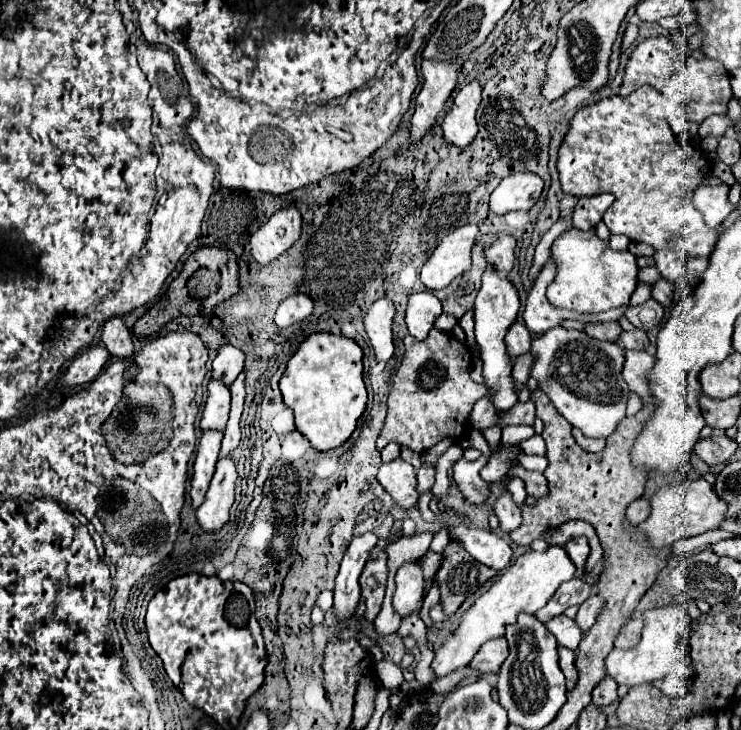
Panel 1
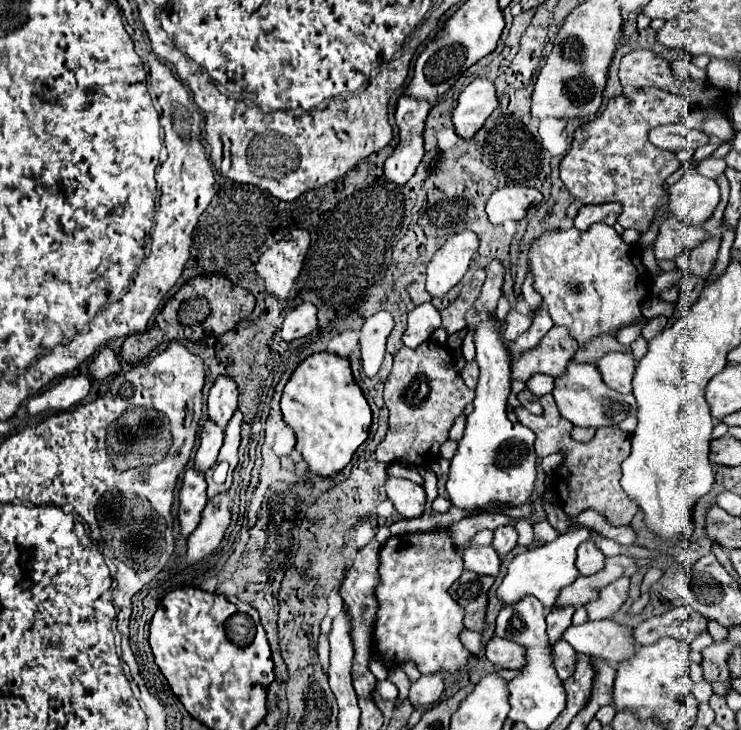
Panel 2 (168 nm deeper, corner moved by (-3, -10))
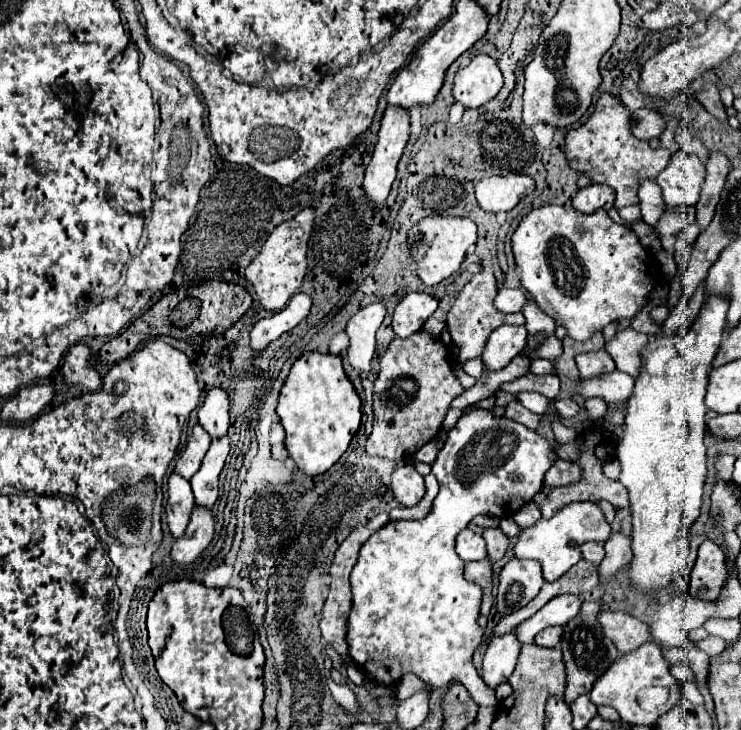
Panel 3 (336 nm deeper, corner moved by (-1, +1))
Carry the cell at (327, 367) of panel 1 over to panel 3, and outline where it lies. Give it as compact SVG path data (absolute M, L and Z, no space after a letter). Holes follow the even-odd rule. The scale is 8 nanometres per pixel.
M318 350L302 354L280 390L278 416L286 430L286 448L298 468L308 476L318 476L330 470L348 450L362 420L362 402L350 378L342 368L342 358L322 354Z

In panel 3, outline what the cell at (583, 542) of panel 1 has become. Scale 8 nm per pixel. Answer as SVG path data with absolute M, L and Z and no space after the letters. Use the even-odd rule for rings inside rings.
M586 542L582 544L582 558L586 562L592 562L594 566L598 566L604 558L604 548L602 548L602 542Z

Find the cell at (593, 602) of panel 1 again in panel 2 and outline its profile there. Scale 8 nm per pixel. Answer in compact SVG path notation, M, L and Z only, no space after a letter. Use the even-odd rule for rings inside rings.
M618 577L612 583L608 583L606 587L602 587L600 597L586 605L588 619L594 621L594 619L612 617L622 607L622 603L628 599L628 589L630 589L628 577Z

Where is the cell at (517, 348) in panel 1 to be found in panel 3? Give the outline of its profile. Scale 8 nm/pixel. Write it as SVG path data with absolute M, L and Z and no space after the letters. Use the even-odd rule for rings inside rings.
M500 288L498 296L494 300L496 308L504 314L512 314L512 312L520 312L526 304L526 296L522 294L522 290L508 290L508 288Z

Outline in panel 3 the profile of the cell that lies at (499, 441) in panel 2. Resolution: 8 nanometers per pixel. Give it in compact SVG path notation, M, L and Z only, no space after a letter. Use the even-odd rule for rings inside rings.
M470 408L464 412L458 424L448 432L446 444L432 464L432 474L440 482L440 492L430 514L418 522L388 522L360 548L360 558L350 576L354 600L346 638L350 644L350 656L362 670L370 672L376 682L386 686L400 682L406 672L414 672L430 686L446 686L458 680L466 686L478 706L494 706L498 702L470 662L484 636L484 630L476 624L482 590L464 580L464 562L454 552L454 540L478 514L498 518L514 516L542 490L544 474L556 458L558 456L548 442L524 424L516 424L506 416L494 416L484 408Z

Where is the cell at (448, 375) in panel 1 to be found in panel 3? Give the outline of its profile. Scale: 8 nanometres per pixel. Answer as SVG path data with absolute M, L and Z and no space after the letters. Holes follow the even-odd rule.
M420 330L410 338L394 338L380 358L380 372L374 386L374 428L366 440L366 452L370 456L382 456L390 460L398 460L402 456L414 456L424 444L436 438L442 430L442 422L450 408L450 402L460 396L464 388L452 374L452 366L448 362L448 348L432 334Z

